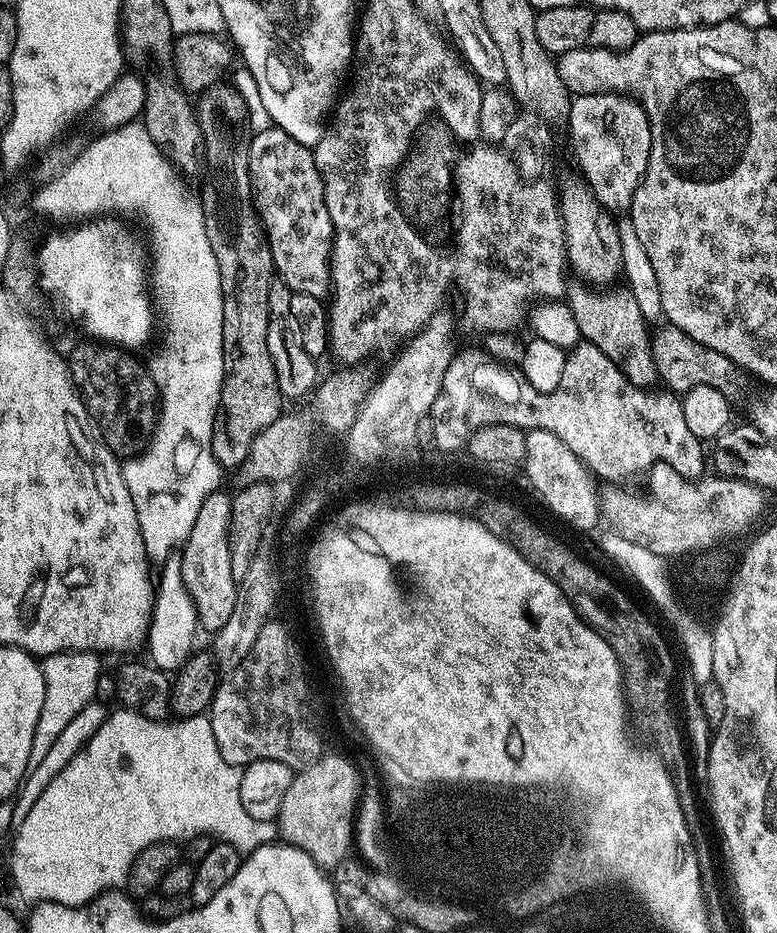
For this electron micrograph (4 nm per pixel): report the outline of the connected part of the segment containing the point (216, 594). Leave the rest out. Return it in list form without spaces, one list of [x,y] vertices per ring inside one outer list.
[[[224,490],[212,492],[198,509],[198,518],[182,546],[178,574],[185,582],[186,590],[197,610],[199,627],[209,634],[222,630],[233,613],[235,604],[234,574],[236,570],[230,558],[230,522],[232,521],[232,496]]]

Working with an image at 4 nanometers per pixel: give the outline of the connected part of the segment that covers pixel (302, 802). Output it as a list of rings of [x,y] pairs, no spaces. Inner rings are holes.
[[[326,755],[308,768],[301,768],[286,790],[278,817],[278,832],[287,843],[301,848],[325,870],[335,869],[354,848],[354,825],[361,798],[361,771],[352,760]]]

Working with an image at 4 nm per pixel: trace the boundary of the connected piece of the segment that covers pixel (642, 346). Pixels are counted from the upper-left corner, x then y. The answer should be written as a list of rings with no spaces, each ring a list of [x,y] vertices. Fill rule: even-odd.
[[[584,286],[579,287],[573,287],[567,293],[566,303],[578,322],[581,337],[587,343],[598,346],[598,350],[602,350],[602,354],[606,354],[610,362],[617,364],[635,388],[651,389],[651,384],[657,383],[658,377],[652,357],[650,326],[642,318],[642,310],[638,310],[638,302],[634,302],[631,292],[621,290],[617,296],[595,296],[592,293],[595,291]]]

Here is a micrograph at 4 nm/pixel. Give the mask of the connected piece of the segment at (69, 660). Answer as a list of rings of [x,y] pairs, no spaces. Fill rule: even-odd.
[[[65,650],[45,657],[42,662],[44,681],[46,682],[46,698],[43,700],[42,714],[38,716],[38,726],[35,727],[33,745],[30,748],[27,770],[32,773],[43,761],[47,751],[51,749],[58,734],[71,722],[72,718],[95,699],[97,683],[102,673],[101,657],[94,652]]]

